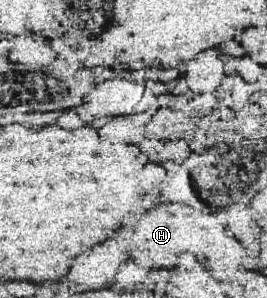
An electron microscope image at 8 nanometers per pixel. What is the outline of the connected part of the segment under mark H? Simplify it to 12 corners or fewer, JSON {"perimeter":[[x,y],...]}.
{"perimeter":[[161,202],[131,234],[145,270],[189,254],[217,282],[243,258],[217,216]]}

